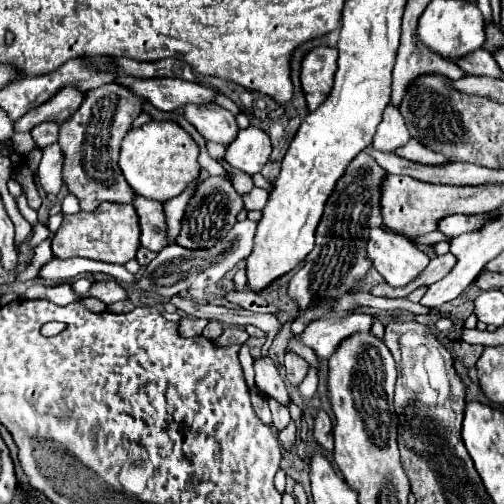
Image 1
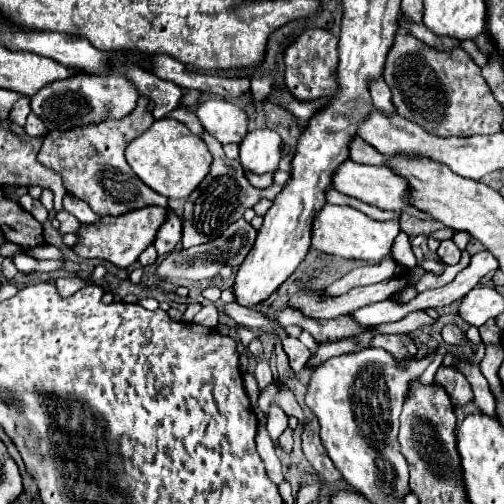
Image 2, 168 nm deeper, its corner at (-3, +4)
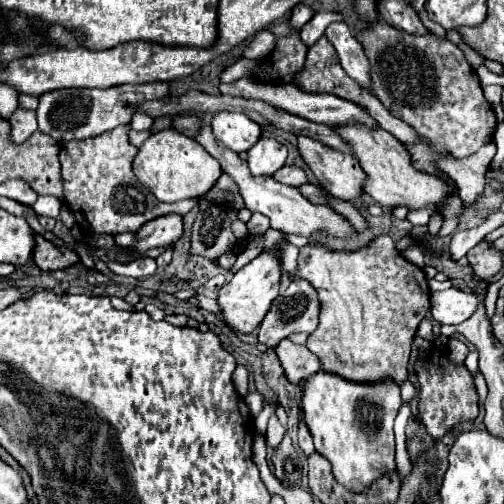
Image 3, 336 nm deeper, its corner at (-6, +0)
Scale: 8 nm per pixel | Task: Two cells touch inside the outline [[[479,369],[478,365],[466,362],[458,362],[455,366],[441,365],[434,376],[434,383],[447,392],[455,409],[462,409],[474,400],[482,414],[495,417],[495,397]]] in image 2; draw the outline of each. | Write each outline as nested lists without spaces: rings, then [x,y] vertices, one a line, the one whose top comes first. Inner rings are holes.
[[[458,362],[455,365],[460,372],[467,378],[471,385],[474,395],[474,402],[482,414],[495,417],[496,402],[493,396],[489,382],[479,370],[479,366],[474,363]]]
[[[441,365],[434,376],[434,383],[441,385],[447,392],[455,409],[462,409],[468,402],[474,400],[469,381],[455,366]]]

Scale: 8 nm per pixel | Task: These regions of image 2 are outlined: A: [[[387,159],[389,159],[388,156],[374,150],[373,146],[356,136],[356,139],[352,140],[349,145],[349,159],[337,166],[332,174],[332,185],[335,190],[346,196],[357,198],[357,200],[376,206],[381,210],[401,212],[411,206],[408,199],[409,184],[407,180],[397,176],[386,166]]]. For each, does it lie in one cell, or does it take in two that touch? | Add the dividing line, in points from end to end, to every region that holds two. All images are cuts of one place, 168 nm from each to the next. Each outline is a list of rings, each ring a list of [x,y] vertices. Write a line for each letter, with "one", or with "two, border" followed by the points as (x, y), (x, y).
A: two, border (349, 159), (360, 163), (385, 165)

